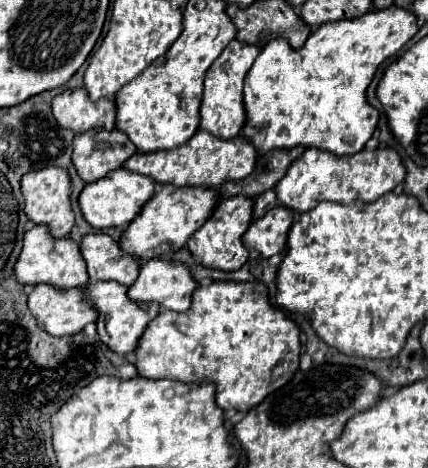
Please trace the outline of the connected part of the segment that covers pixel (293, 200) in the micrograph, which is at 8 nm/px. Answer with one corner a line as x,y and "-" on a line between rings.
307,148
305,154
291,164
283,180
279,180
275,192
283,206
295,212
307,212
325,200
341,202
341,204
355,202
355,200
373,202
383,194
391,192
397,184
401,184
405,180
405,174
407,174
405,164
393,148
363,150
359,154
351,154
349,158
341,158
327,150

